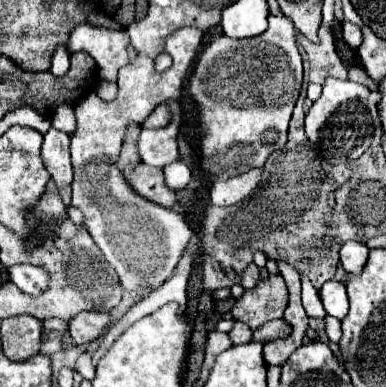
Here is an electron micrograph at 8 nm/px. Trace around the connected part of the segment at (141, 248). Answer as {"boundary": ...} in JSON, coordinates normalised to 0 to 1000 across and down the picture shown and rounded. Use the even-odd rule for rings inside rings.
{"boundary":[[[223,59],[223,65],[202,65],[181,90],[181,111],[176,111],[181,132],[223,132],[254,163],[254,178],[259,178],[254,194],[275,204],[275,209],[259,209],[259,225],[249,240],[233,240],[207,271],[197,271],[202,339],[187,349],[187,380],[181,380],[187,426],[192,426],[187,530],[218,550],[223,561],[218,581],[228,602],[269,654],[275,674],[301,695],[311,731],[326,752],[342,752],[342,757],[363,752],[363,767],[378,767],[409,742],[394,762],[383,762],[378,773],[337,793],[321,809],[321,819],[285,845],[285,855],[269,866],[269,881],[259,876],[259,891],[238,917],[244,943],[285,902],[285,891],[358,824],[399,809],[404,798],[415,798],[440,778],[456,778],[472,798],[482,793],[482,731],[492,721],[497,680],[503,680],[503,643],[497,638],[482,643],[482,633],[497,618],[503,597],[492,592],[472,550],[435,545],[430,535],[409,535],[404,525],[378,525],[378,514],[368,514],[337,483],[337,473],[321,468],[311,437],[301,432],[301,416],[311,406],[311,380],[316,380],[326,333],[337,323],[363,326],[378,307],[378,297],[389,297],[389,287],[399,287],[399,276],[409,276],[415,266],[435,256],[466,256],[497,158],[508,152],[518,106],[523,106],[523,80],[503,70],[477,70],[446,85],[430,101],[430,137],[446,142],[451,168],[425,189],[404,189],[394,152],[383,152],[378,142],[352,142],[342,158],[342,111],[326,75],[244,70]]]}

